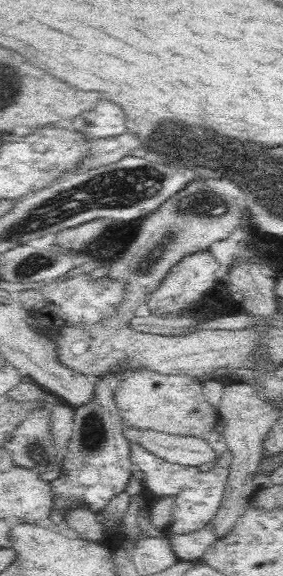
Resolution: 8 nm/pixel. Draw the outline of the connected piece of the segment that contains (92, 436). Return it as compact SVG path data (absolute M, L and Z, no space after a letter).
M105 374L95 382L92 397L81 406L74 407L73 434L60 458L60 466L65 469L61 478L51 481L54 489L54 507L48 524L62 528L62 516L69 506L85 506L99 514L107 502L125 490L135 467L129 460L129 440L119 410L116 410L114 395L125 374Z

